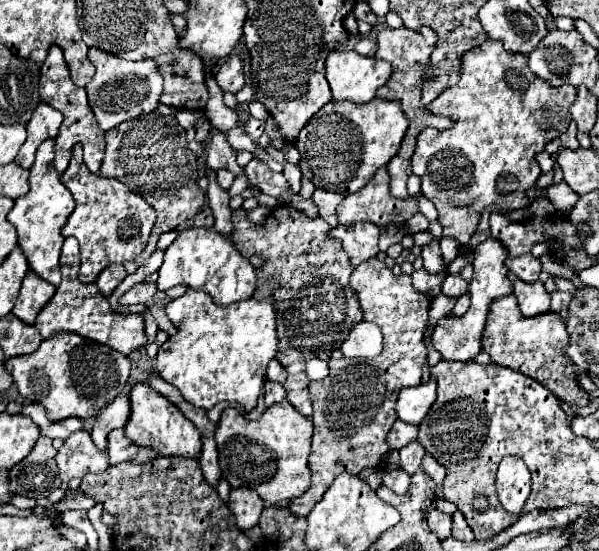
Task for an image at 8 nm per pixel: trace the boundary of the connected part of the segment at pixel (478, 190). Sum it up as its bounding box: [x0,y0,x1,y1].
[412,39,576,245]

